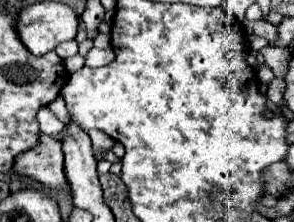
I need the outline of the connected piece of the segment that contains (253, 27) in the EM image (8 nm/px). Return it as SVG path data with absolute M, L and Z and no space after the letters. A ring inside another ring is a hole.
M244 21L244 29L246 29L246 33L250 35L260 35L260 37L264 37L264 39L268 39L268 45L272 45L276 39L278 39L278 29L276 29L276 25L272 25L272 23L268 23L268 21Z

